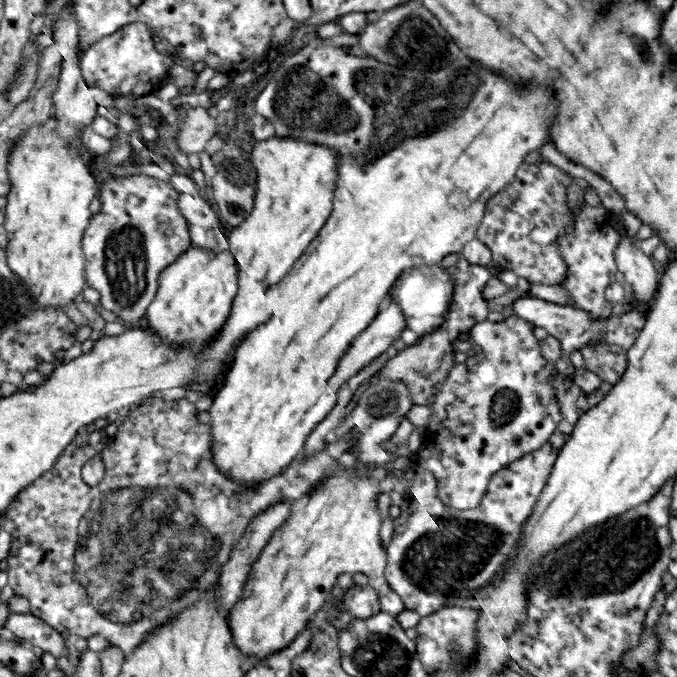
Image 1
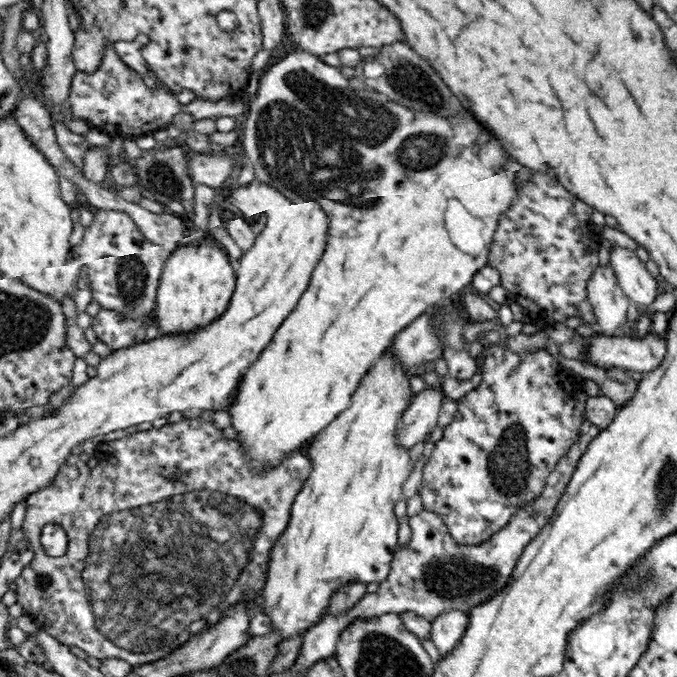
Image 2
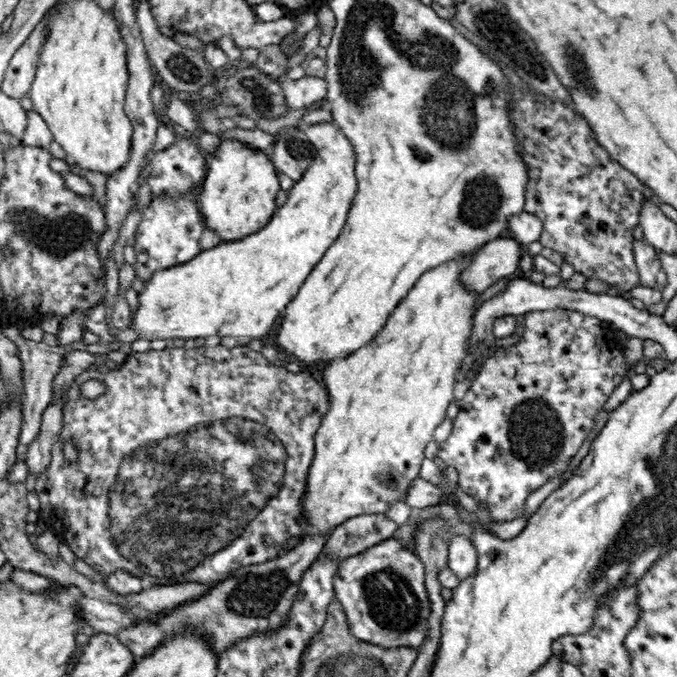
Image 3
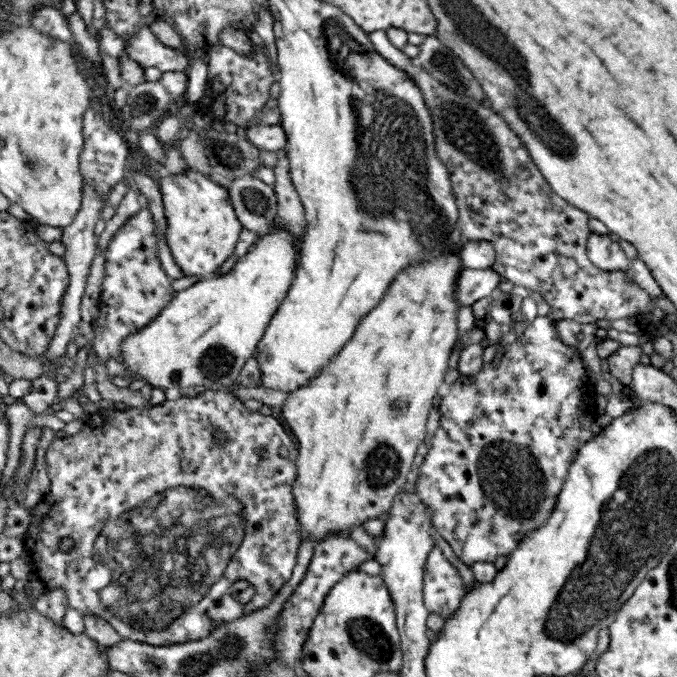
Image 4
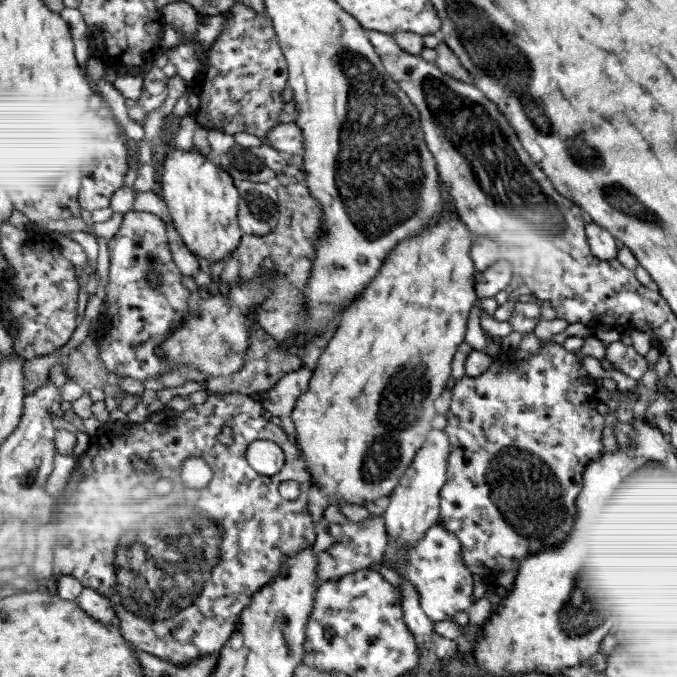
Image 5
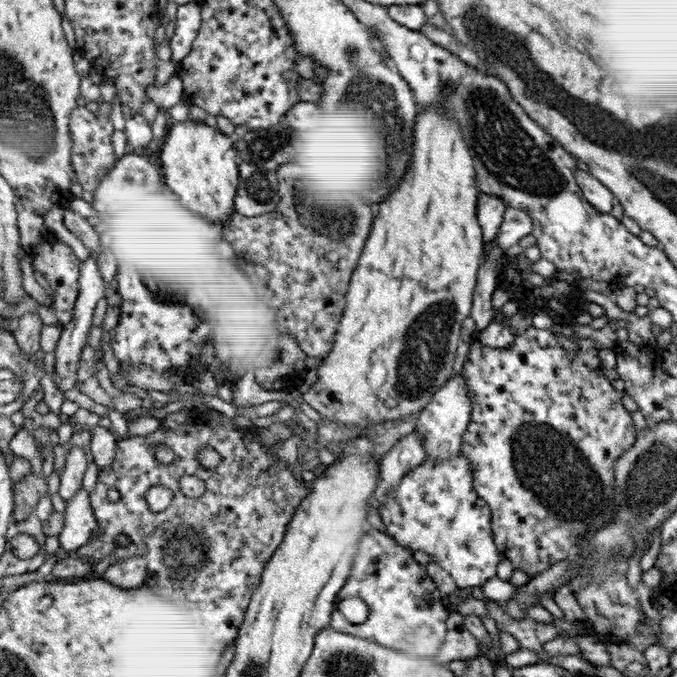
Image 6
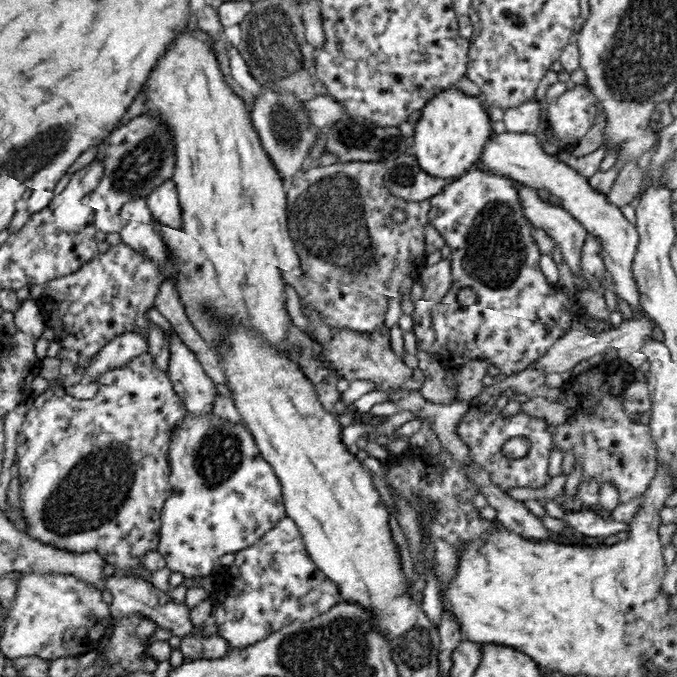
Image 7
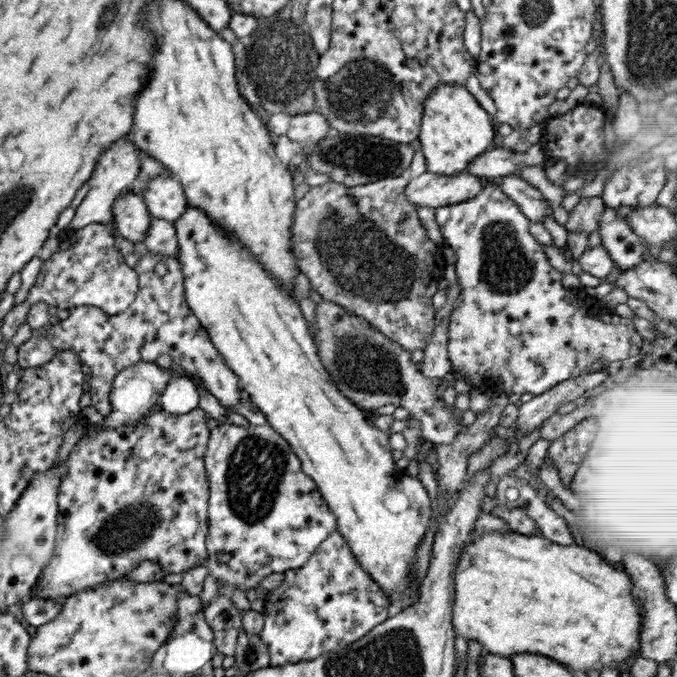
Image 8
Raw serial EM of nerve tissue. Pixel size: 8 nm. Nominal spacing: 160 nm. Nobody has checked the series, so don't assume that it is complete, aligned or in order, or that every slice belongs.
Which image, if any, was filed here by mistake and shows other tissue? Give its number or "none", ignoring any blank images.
none

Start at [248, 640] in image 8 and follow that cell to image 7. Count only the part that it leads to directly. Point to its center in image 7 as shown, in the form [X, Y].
[197, 646]

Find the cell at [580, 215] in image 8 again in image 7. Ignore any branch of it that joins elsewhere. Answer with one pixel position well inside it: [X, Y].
[560, 227]

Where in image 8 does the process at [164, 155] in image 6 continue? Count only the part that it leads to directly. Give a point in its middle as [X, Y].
[453, 129]

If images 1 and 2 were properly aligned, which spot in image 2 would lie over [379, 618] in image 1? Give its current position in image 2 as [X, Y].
[387, 630]

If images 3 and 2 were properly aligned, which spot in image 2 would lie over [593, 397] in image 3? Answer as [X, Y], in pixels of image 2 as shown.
[566, 441]

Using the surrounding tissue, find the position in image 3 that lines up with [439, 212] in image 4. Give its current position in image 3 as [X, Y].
[487, 176]

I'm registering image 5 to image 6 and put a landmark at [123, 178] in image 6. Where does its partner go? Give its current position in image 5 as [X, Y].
[126, 192]

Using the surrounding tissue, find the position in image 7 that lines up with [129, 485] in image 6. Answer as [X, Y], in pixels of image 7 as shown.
[530, 453]

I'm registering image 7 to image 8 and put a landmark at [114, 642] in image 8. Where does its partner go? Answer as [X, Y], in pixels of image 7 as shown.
[65, 617]

